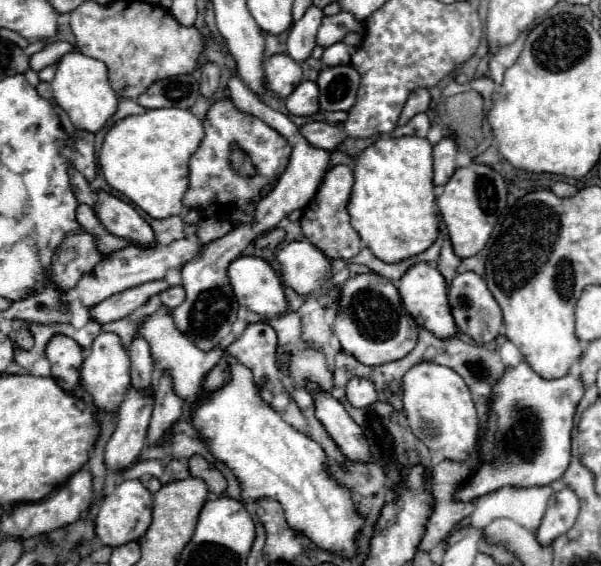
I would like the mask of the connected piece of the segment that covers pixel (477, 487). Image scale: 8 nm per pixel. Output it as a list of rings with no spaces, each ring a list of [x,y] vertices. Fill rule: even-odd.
[[[525,361],[513,369],[507,369],[501,381],[495,385],[491,395],[491,417],[481,437],[481,467],[461,489],[457,489],[457,501],[471,501],[475,497],[483,497],[491,491],[497,491],[505,485],[513,487],[543,487],[549,485],[565,473],[571,461],[571,429],[573,415],[579,399],[583,397],[583,383],[575,375],[565,375],[555,381],[547,381],[539,377]]]

